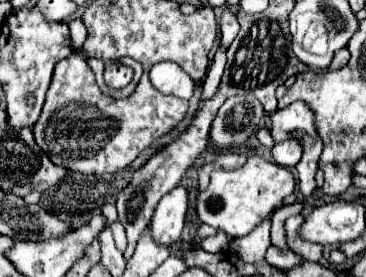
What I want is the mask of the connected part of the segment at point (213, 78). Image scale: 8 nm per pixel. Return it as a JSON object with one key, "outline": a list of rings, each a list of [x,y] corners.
{"outline":[[[219,47],[215,51],[215,57],[213,57],[213,63],[207,71],[207,77],[203,81],[203,93],[201,93],[201,99],[209,99],[215,91],[217,91],[217,85],[219,85],[219,79],[223,75],[223,69],[225,69],[225,53],[227,49],[225,47]]]}

